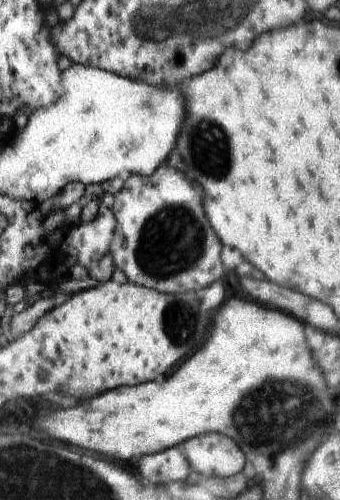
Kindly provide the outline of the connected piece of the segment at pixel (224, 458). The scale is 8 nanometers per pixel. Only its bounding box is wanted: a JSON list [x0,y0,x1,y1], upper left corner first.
[182,433,247,478]

